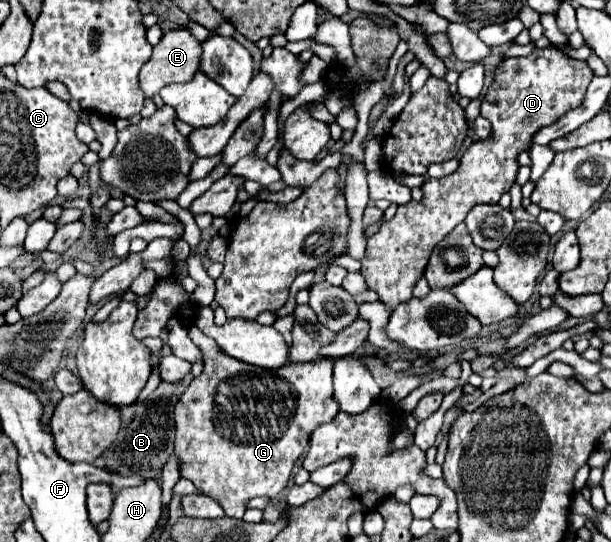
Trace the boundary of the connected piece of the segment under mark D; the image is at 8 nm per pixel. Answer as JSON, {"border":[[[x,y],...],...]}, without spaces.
{"border":[[[548,47],[548,49],[534,49],[526,57],[508,57],[496,67],[494,83],[488,89],[486,99],[482,101],[482,117],[486,117],[492,125],[492,135],[488,139],[476,141],[470,149],[464,151],[458,169],[442,179],[428,179],[422,185],[422,201],[410,201],[398,207],[396,215],[390,221],[382,223],[382,229],[368,239],[366,255],[362,259],[362,273],[366,279],[368,289],[374,289],[380,295],[380,301],[384,301],[386,307],[396,309],[396,305],[412,299],[412,291],[416,281],[424,275],[428,257],[432,249],[444,239],[446,233],[450,233],[458,223],[464,221],[468,211],[478,205],[478,203],[498,203],[502,193],[506,193],[512,183],[516,181],[518,173],[518,163],[516,155],[520,151],[530,149],[532,145],[532,135],[546,125],[556,123],[564,113],[570,109],[580,107],[580,101],[584,101],[584,93],[588,89],[588,83],[592,81],[594,73],[586,65],[586,61],[570,59],[566,57],[560,49]]]}

